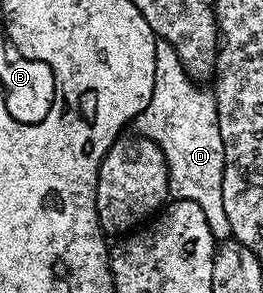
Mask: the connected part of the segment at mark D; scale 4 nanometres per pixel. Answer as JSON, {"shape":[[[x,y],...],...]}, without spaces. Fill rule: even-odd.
{"shape":[[[158,40],[155,47],[155,87],[151,103],[135,122],[140,136],[154,141],[163,151],[169,168],[169,192],[178,201],[199,203],[207,215],[214,242],[230,240],[231,223],[227,223],[227,210],[223,207],[223,139],[219,135],[217,99],[212,92],[200,89],[190,77],[171,43]]]}

